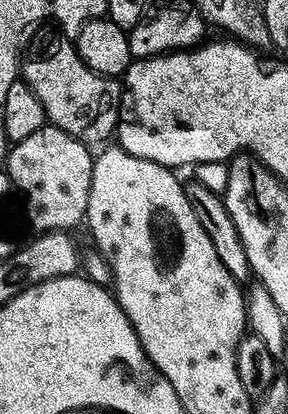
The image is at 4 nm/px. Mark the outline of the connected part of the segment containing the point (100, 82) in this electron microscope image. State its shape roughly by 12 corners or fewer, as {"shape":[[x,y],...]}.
{"shape":[[77,45],[25,59],[47,123],[89,146],[122,120],[121,81]]}

